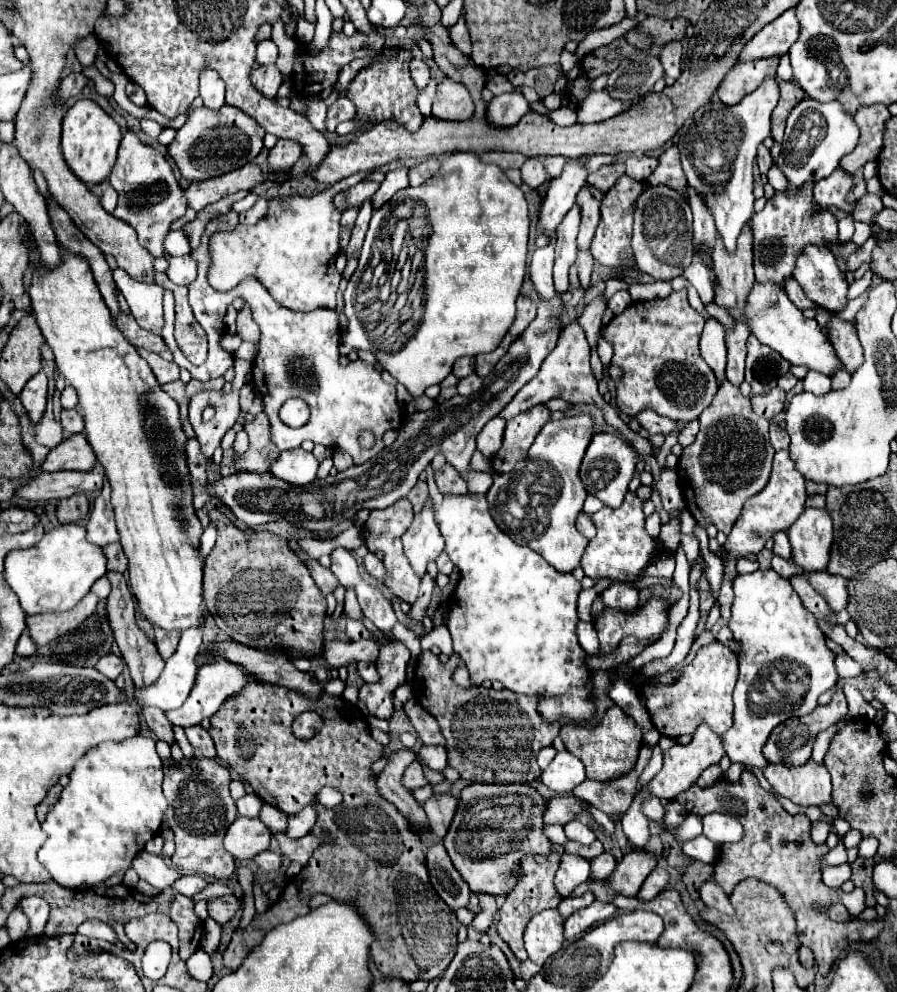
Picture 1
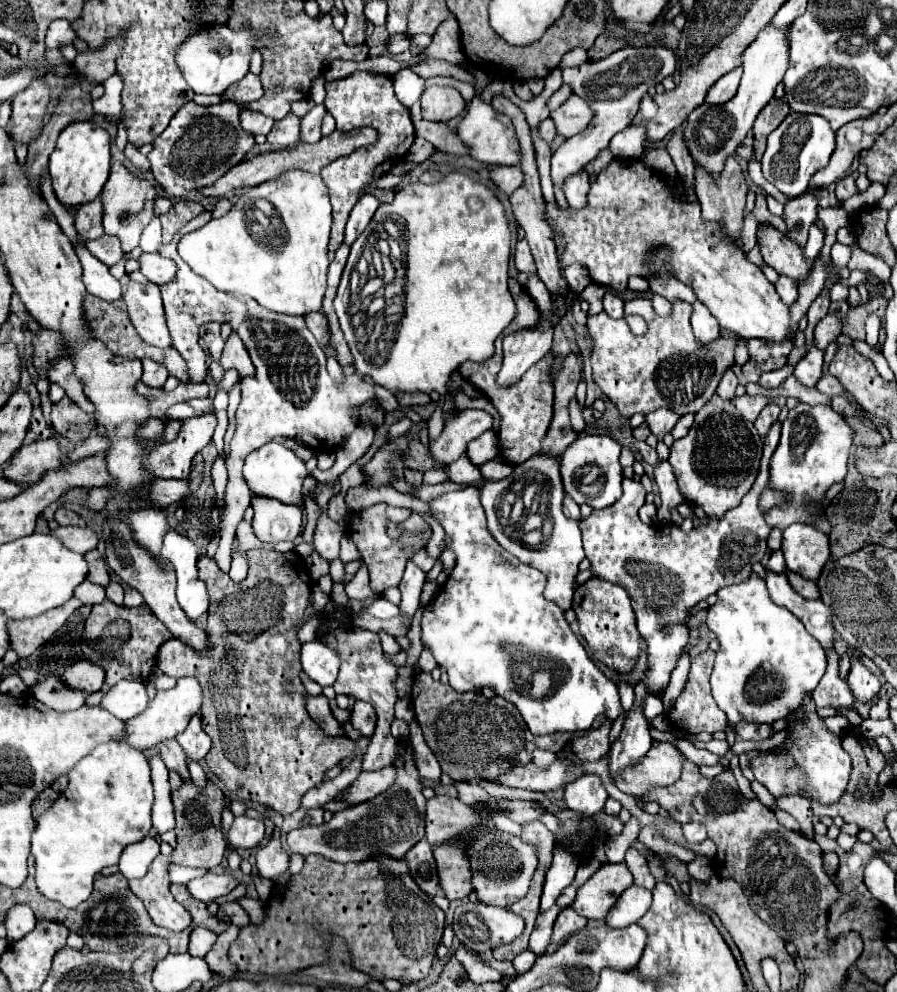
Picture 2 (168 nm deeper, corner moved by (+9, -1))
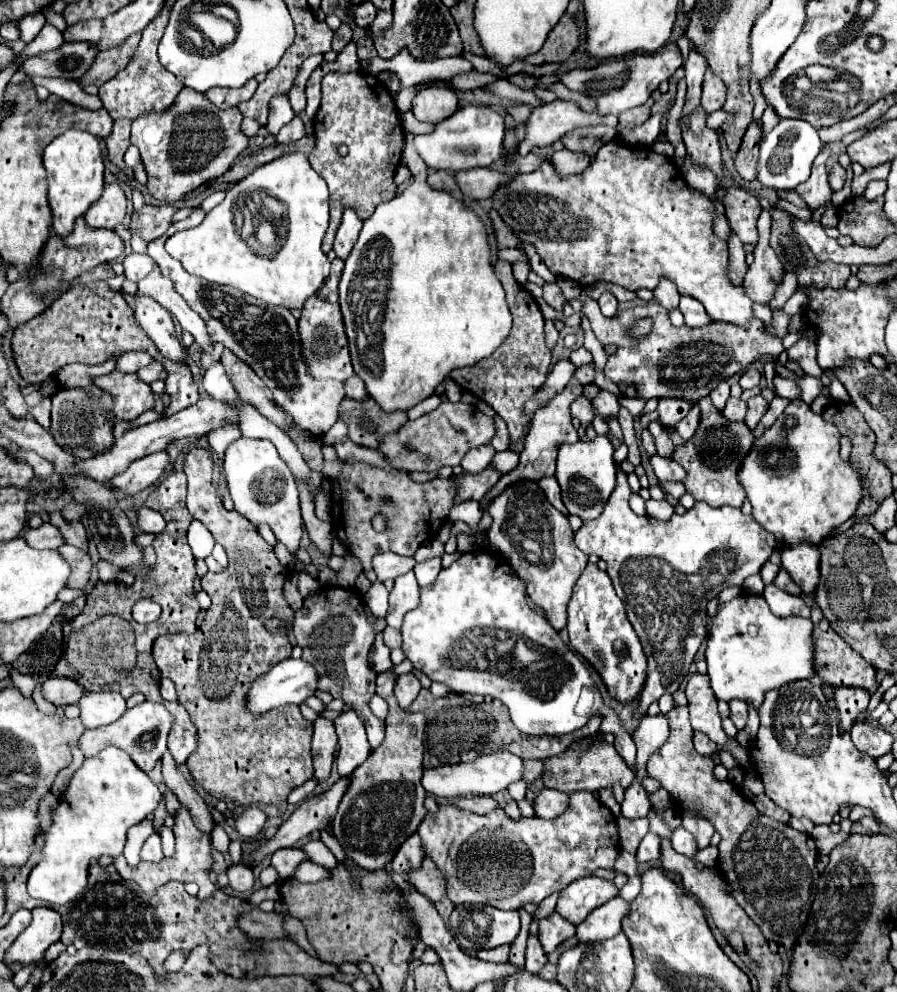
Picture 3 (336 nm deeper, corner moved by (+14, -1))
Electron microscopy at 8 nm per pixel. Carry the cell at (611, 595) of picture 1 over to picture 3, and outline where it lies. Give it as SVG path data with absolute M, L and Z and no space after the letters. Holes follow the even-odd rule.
M587 564L573 588L573 596L567 604L567 630L571 648L601 674L609 696L623 704L635 700L645 682L645 654L627 620L625 604L613 590L609 574L599 570L595 564Z

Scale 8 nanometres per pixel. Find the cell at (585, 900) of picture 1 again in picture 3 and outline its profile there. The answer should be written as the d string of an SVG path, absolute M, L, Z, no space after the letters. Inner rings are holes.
M531 934L525 950L525 970L531 974L537 974L545 964L547 964L547 956L539 944L539 938L537 934Z

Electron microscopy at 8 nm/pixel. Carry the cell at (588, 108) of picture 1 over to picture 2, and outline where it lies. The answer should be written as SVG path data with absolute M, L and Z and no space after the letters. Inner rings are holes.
M570 94L570 98L554 112L550 112L550 118L556 124L556 132L562 138L570 138L578 132L582 132L588 122L592 120L592 110L588 108L588 104L578 98L576 94Z

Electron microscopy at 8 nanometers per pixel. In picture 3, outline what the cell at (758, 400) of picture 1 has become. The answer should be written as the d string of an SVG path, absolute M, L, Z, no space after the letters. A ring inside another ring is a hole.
M729 398L727 406L723 408L723 416L727 416L727 420L743 420L747 412L747 404L741 398Z

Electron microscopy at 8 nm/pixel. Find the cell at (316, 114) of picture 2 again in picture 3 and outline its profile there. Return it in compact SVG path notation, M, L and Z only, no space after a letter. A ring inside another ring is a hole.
M293 118L289 124L285 124L285 128L281 128L281 132L275 136L277 142L295 142L301 140L305 136L305 124L301 118Z

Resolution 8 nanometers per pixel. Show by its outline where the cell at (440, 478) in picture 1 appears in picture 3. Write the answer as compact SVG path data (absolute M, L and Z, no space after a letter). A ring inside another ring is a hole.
M343 398L341 418L349 424L349 438L365 448L379 448L385 434L397 432L407 422L407 412L385 412L373 398L357 402Z

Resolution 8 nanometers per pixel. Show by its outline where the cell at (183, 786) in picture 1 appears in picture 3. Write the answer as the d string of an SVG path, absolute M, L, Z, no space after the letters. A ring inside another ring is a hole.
M181 806L175 814L175 826L173 826L173 832L175 832L175 840L177 840L177 848L175 848L175 854L171 858L163 858L161 862L141 862L137 868L129 868L126 864L126 860L123 854L114 858L114 866L117 868L117 872L123 880L127 882L135 882L145 894L153 896L157 888L161 888L163 884L171 882L171 880L183 881L183 882L195 882L199 884L199 892L197 897L200 900L205 900L217 890L217 886L211 880L209 880L209 870L211 870L211 864L213 864L213 858L211 858L211 834L207 832L201 832L193 818L189 816L189 810L185 806Z

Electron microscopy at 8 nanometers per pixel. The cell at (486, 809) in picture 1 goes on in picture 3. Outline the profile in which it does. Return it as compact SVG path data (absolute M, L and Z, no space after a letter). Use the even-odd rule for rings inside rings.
M425 858L421 870L413 872L413 876L407 876L407 880L423 894L427 896L431 902L441 900L443 896L447 896L447 882L445 876L439 872L439 868L433 864L433 860Z

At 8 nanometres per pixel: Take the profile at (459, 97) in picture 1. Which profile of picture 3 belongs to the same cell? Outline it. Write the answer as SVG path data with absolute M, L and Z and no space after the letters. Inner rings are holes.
M425 88L415 96L411 112L421 122L437 124L457 112L457 102L457 96L449 88Z

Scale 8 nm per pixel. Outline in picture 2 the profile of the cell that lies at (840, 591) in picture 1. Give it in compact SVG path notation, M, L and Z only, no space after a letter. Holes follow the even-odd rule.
M790 570L786 572L786 576L788 576L790 586L792 586L800 596L804 596L804 598L818 598L818 586L816 586L816 582L806 580L806 578L790 572Z

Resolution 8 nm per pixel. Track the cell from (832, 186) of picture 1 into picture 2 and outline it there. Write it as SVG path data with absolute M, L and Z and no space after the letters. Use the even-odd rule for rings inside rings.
M812 194L798 196L784 204L782 218L786 224L786 236L794 240L800 248L804 248L808 240L808 228L816 220L816 208L818 208L818 202Z

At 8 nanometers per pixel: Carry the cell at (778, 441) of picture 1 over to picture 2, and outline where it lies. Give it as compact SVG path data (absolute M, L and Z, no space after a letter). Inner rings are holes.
M766 404L766 408L760 412L758 420L754 422L758 434L760 434L760 436L766 436L766 434L768 434L768 428L776 422L778 416L780 416L780 406L778 406L778 404Z

